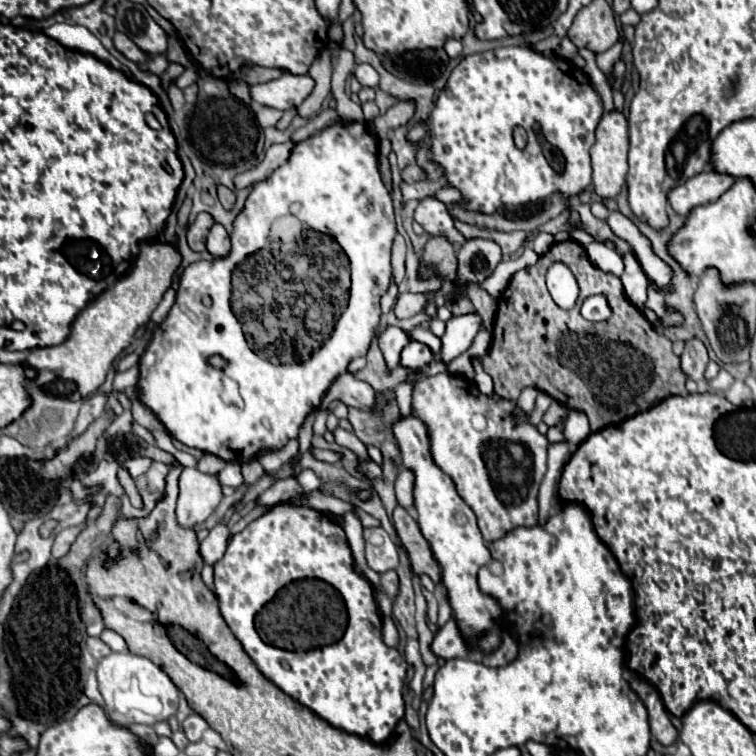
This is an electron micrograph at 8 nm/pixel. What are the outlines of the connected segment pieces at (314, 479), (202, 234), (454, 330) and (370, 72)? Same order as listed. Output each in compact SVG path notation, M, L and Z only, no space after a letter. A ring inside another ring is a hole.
M303 469L299 473L299 483L301 483L303 491L315 491L315 489L321 489L323 487L321 479L311 469Z
M199 213L195 223L187 229L187 241L193 251L205 251L205 239L209 229L215 225L213 217L209 213Z
M463 315L447 321L447 333L441 337L441 361L449 363L461 355L473 341L475 333L481 329L479 315Z
M365 63L355 67L355 77L357 77L357 81L359 81L363 87L377 89L377 85L379 85L379 75L377 75L377 71L375 71L371 65L365 65Z

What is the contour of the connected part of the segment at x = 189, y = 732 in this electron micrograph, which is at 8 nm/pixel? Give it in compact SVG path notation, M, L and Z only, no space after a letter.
M197 713L189 715L189 717L183 721L183 731L185 731L185 735L187 735L189 741L199 741L201 735L203 735L203 731L205 731L207 727L209 727L207 721L205 721L201 715L197 715Z

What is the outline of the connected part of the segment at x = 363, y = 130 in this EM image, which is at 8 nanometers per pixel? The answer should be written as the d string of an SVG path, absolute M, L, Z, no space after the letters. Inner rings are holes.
M343 121L329 125L319 133L307 137L305 141L295 143L287 163L281 165L277 171L273 171L265 181L253 185L253 191L247 197L243 213L233 223L231 253L227 257L213 261L197 261L183 271L175 305L165 317L165 321L157 325L153 339L139 361L141 401L163 421L171 437L179 439L189 447L197 447L205 453L213 453L225 461L237 461L237 463L245 463L257 457L263 449L281 449L287 445L289 439L297 437L299 427L303 425L307 413L319 407L321 397L327 391L329 383L339 373L347 371L347 365L353 357L363 357L367 353L373 333L377 333L381 317L379 299L387 291L391 281L391 243L397 233L393 201L381 181L375 153L377 153L377 139L371 133L369 125L359 121ZM283 215L295 215L315 231L331 235L349 257L349 269L351 269L349 305L343 311L341 319L337 321L333 335L327 339L325 347L317 349L311 355L307 363L293 363L293 365L265 363L265 359L255 355L245 343L241 323L237 321L237 317L229 307L233 267L237 267L237 263L241 263L241 259L245 259L247 255L265 247L273 219ZM203 295L211 295L213 305L209 307L203 305ZM211 355L221 355L227 361L223 371L209 365L207 359ZM223 379L231 379L233 383L237 383L243 407L225 403Z

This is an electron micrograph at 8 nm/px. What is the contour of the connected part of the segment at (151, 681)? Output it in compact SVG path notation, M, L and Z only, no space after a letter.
M109 653L97 663L97 681L109 717L119 725L129 723L153 725L169 719L177 711L179 689L161 667L157 667L145 657L133 653Z

